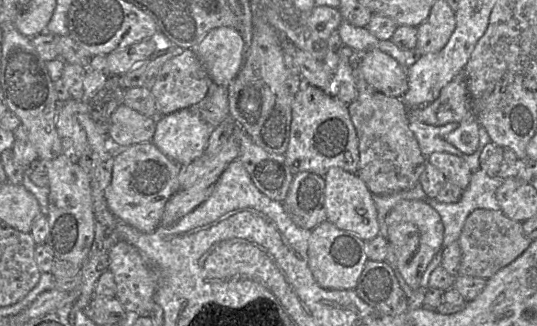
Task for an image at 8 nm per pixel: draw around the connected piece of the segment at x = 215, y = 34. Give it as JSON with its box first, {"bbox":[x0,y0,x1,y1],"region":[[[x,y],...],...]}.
{"bbox":[194,28,244,87],"region":[[[237,28],[210,30],[194,50],[212,84],[227,87],[244,62],[244,40]]]}

